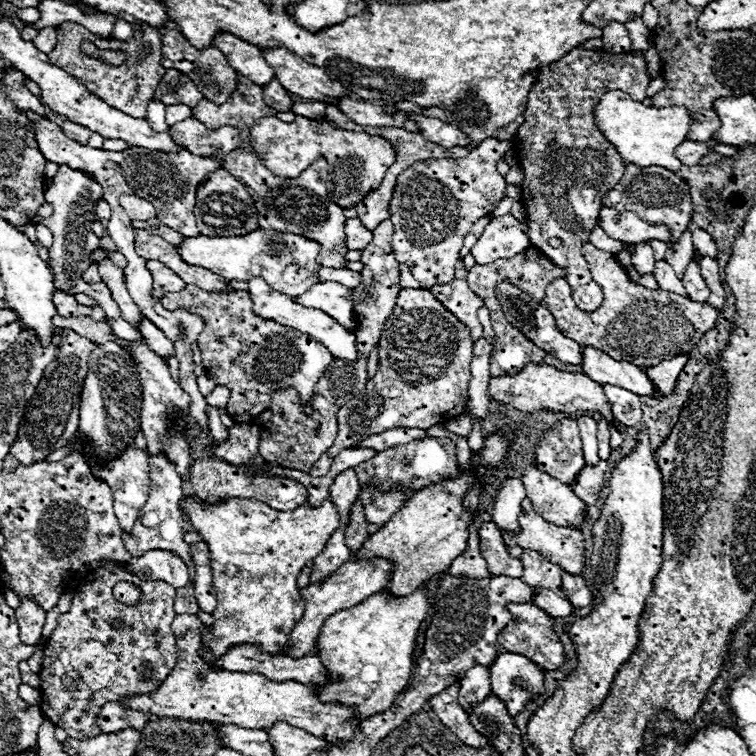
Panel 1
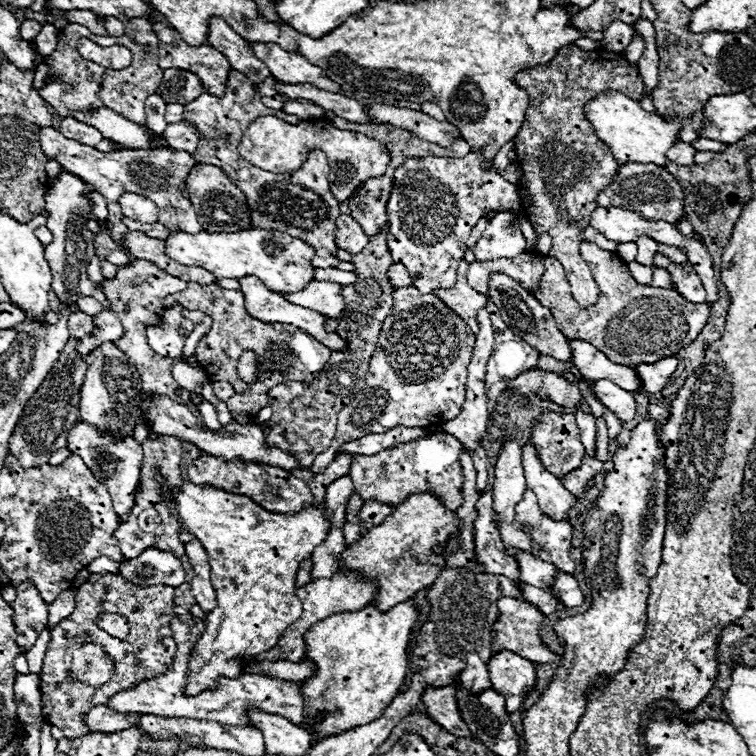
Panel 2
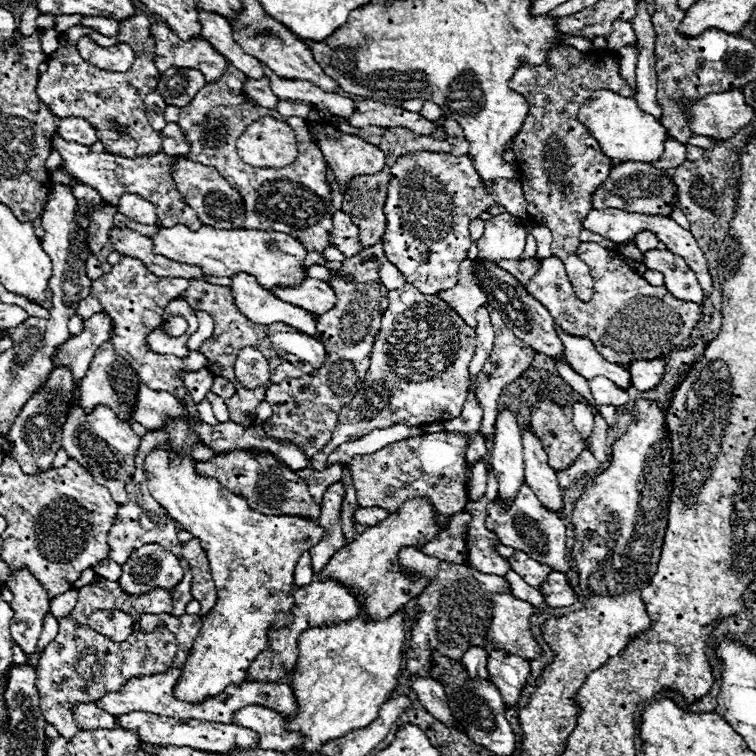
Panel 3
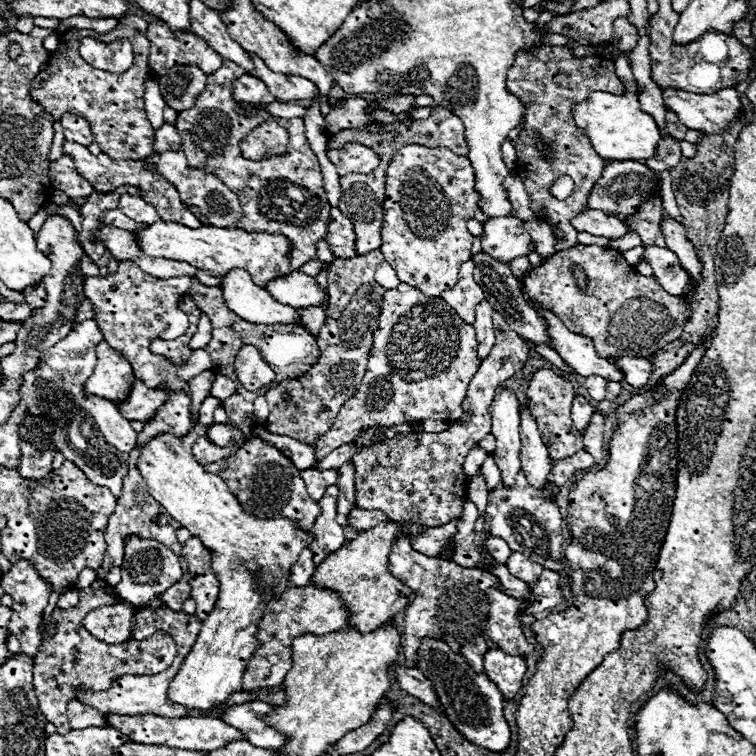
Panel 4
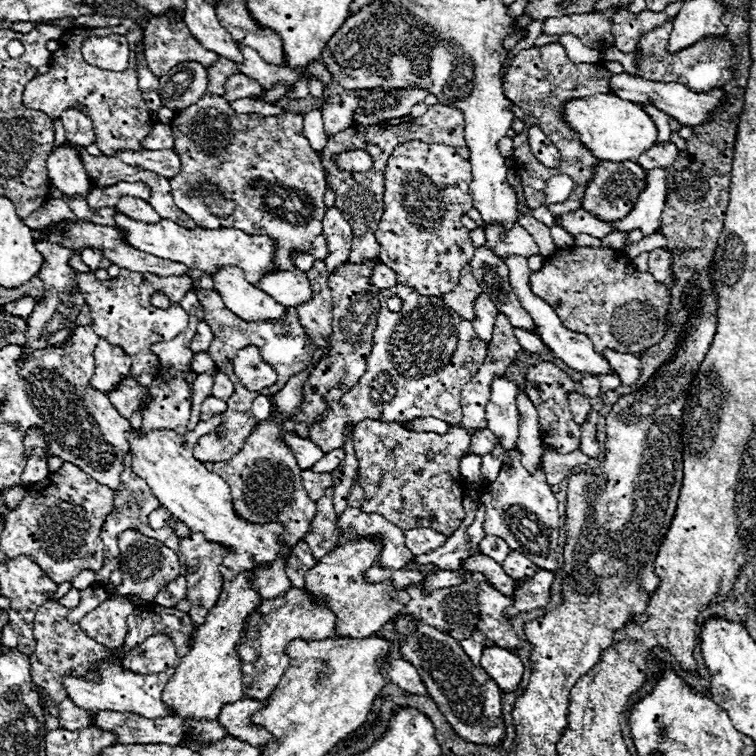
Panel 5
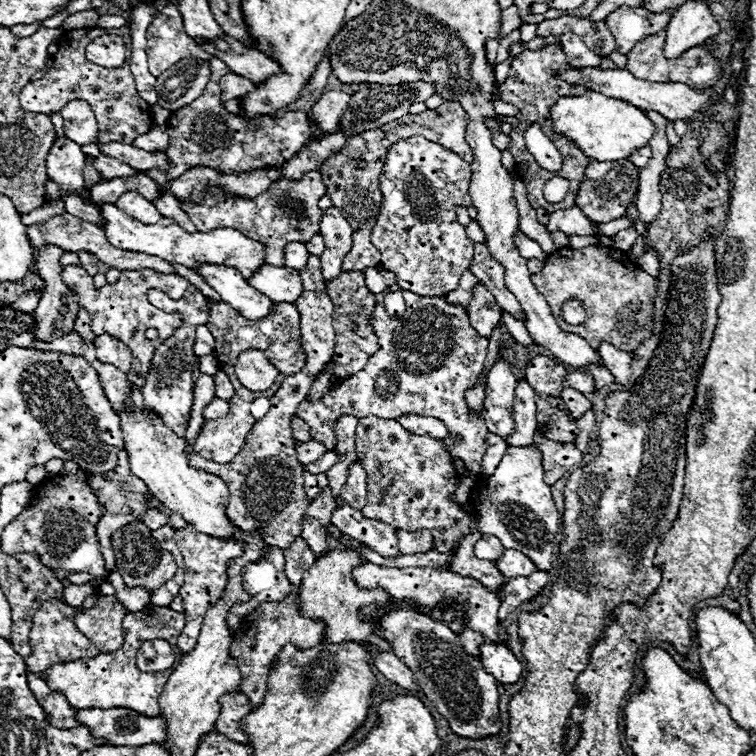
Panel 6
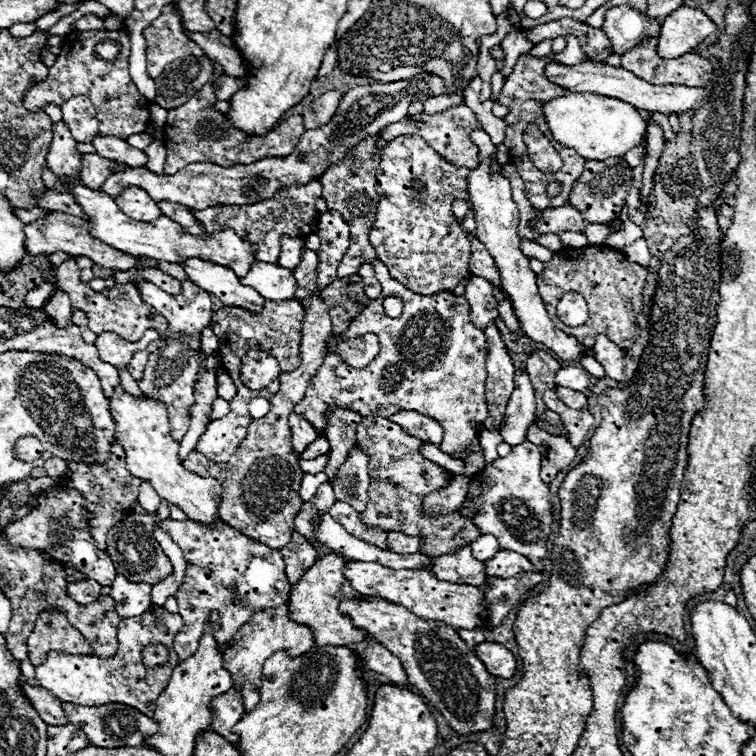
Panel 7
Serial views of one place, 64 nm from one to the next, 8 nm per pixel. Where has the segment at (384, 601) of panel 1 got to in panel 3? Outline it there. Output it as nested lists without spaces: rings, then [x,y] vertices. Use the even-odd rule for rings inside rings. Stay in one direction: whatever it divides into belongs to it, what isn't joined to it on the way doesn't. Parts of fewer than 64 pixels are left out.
[[[400,608],[392,616],[384,620],[370,620],[368,614],[360,614],[348,622],[330,624],[326,628],[308,628],[300,636],[300,654],[298,664],[292,674],[292,688],[298,700],[298,714],[286,716],[286,728],[298,730],[304,736],[306,754],[316,752],[324,742],[344,736],[346,732],[364,728],[366,724],[378,718],[380,706],[390,698],[394,688],[398,686],[398,678],[402,674],[402,646],[406,642],[406,610]]]

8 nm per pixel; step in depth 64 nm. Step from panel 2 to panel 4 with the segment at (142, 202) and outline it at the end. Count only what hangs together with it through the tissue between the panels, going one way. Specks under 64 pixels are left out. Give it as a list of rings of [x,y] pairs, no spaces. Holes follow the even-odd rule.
[[[120,196],[118,208],[122,210],[122,214],[126,214],[130,220],[134,222],[144,222],[144,224],[154,224],[158,218],[158,212],[152,204],[144,202],[140,196]]]

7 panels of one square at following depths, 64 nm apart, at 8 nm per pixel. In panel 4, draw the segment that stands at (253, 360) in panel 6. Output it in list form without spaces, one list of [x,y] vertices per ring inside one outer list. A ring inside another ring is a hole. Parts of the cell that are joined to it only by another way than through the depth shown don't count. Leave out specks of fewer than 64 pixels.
[[[244,346],[238,350],[234,368],[240,384],[248,390],[258,390],[273,382],[276,376],[268,362],[262,358],[260,350],[254,346]]]

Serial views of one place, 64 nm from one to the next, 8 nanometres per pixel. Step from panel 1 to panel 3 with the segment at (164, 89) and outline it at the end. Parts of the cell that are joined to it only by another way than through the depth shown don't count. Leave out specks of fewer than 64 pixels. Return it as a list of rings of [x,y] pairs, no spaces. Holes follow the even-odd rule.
[[[170,68],[170,70],[164,72],[164,90],[162,90],[162,86],[160,86],[158,92],[164,96],[166,104],[172,104],[172,106],[182,108],[182,106],[186,106],[204,86],[206,86],[206,82],[204,82],[204,76],[202,76],[200,72],[196,72],[196,70],[192,70],[192,68]]]

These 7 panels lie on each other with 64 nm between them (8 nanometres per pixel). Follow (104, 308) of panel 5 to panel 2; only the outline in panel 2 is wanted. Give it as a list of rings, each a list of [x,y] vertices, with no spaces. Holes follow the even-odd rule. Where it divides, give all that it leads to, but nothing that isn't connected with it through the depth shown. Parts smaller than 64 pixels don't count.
[[[138,260],[134,266],[122,266],[118,268],[118,276],[116,280],[102,280],[100,286],[104,288],[108,300],[112,302],[112,310],[116,316],[120,316],[126,336],[120,338],[116,342],[116,346],[128,354],[128,362],[138,370],[138,376],[142,380],[142,390],[146,396],[158,394],[158,396],[168,396],[172,400],[176,400],[178,404],[188,404],[190,394],[188,390],[180,388],[174,378],[172,378],[172,364],[174,358],[164,358],[158,356],[156,352],[152,352],[152,348],[146,342],[146,326],[156,326],[156,312],[162,308],[162,300],[168,294],[176,294],[182,292],[186,288],[186,282],[176,278],[176,276],[168,276],[168,272],[160,272],[160,268],[156,268],[156,264],[148,264],[148,260]],[[124,302],[128,302],[130,310],[124,312]]]

